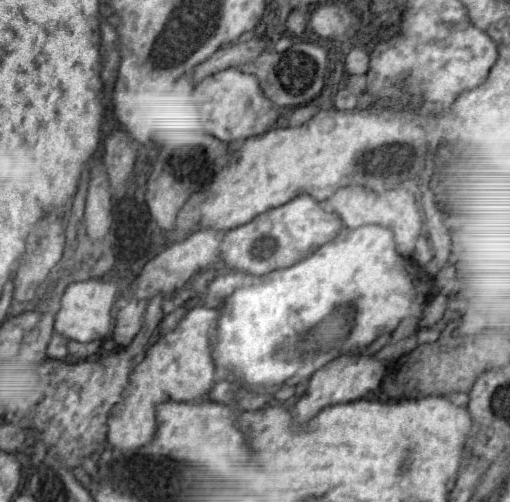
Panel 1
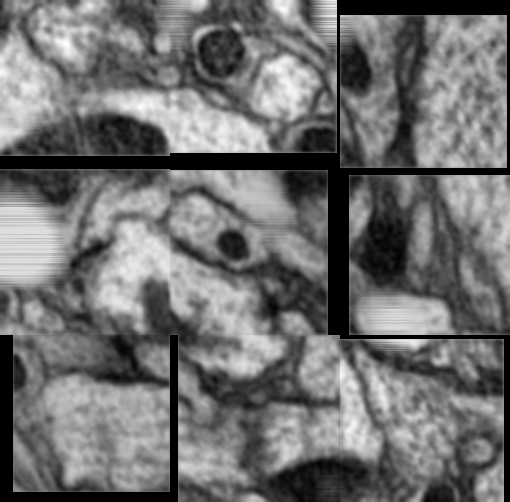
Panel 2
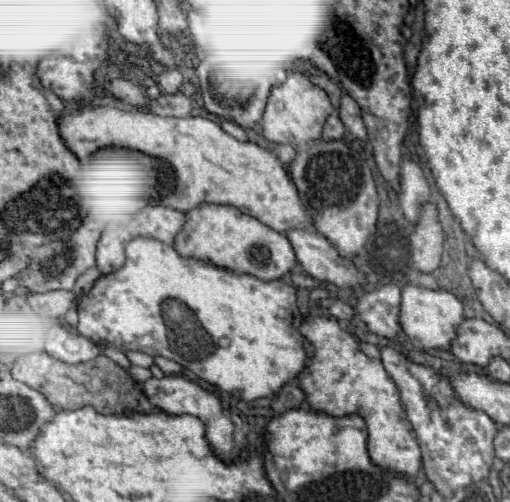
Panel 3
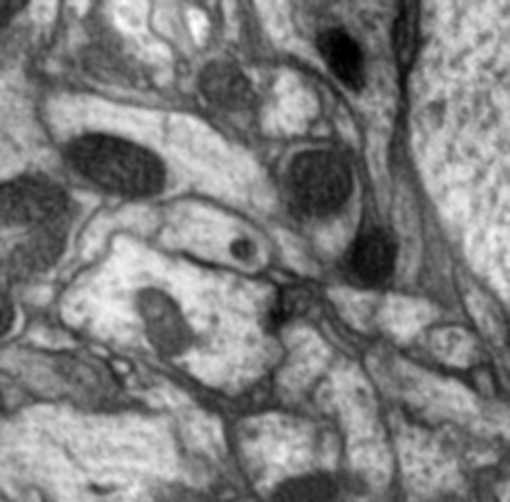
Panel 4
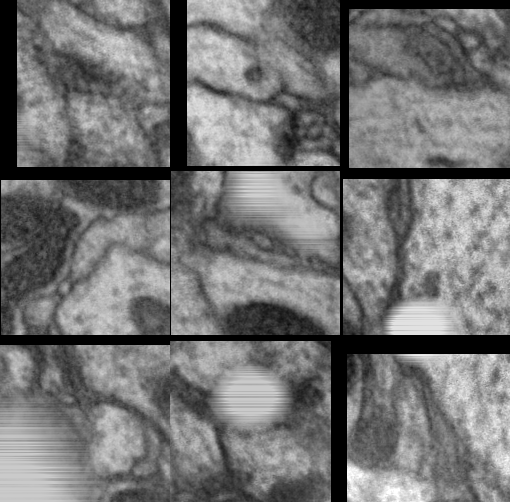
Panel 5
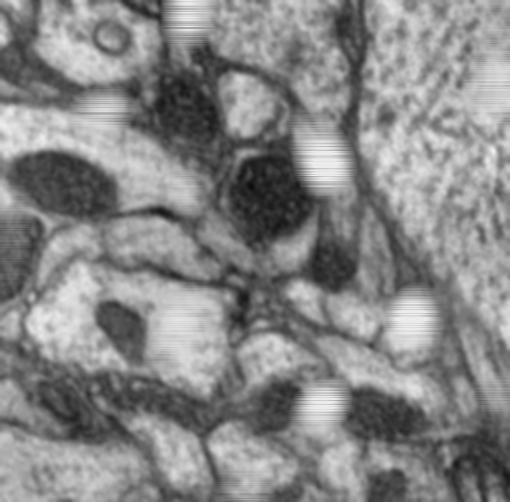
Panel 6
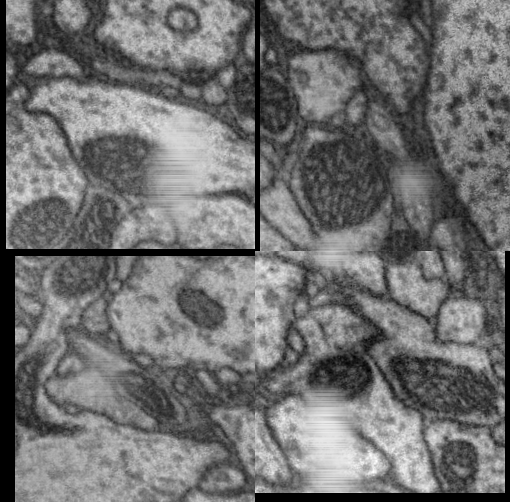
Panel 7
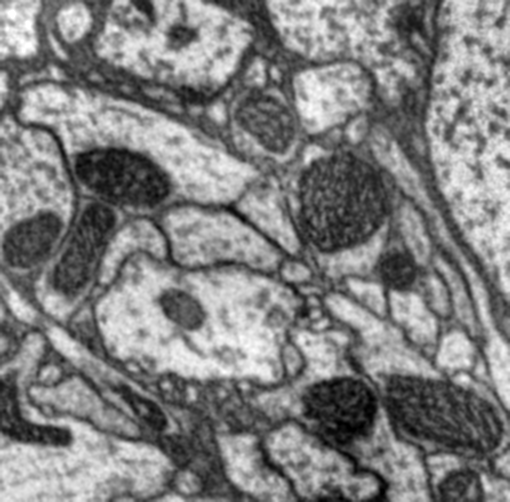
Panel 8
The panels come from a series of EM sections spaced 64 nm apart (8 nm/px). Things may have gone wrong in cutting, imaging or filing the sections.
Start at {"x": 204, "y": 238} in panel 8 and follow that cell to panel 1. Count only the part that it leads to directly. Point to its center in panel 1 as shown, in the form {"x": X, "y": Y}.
{"x": 273, "y": 241}

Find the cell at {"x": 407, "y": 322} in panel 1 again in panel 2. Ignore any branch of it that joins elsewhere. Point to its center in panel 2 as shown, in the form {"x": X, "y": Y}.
{"x": 103, "y": 324}

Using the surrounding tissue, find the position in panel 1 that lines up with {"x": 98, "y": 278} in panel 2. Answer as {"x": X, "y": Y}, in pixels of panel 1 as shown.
{"x": 409, "y": 289}

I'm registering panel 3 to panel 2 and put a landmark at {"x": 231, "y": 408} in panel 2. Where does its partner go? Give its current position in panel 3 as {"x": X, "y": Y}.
{"x": 252, "y": 422}

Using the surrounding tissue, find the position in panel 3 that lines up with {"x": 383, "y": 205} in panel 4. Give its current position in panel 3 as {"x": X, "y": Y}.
{"x": 396, "y": 203}

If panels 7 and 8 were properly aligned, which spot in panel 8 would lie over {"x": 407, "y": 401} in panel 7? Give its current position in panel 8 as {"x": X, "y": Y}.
{"x": 411, "y": 425}

